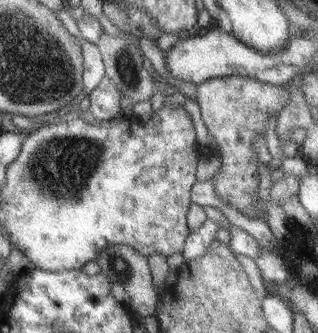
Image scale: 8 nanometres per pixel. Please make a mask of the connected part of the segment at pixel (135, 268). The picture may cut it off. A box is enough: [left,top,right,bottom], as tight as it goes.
[96,245,160,317]

